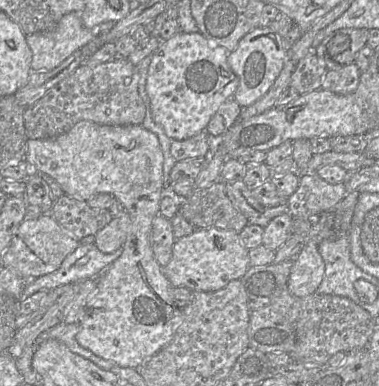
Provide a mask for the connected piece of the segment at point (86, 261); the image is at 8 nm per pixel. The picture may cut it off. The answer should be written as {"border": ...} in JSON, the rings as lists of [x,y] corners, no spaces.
{"border":[[[95,243],[80,244],[64,259],[56,271],[40,276],[31,282],[25,280],[20,300],[42,290],[54,289],[88,278],[98,278],[120,257],[122,252],[122,247],[112,253],[105,253]]]}

